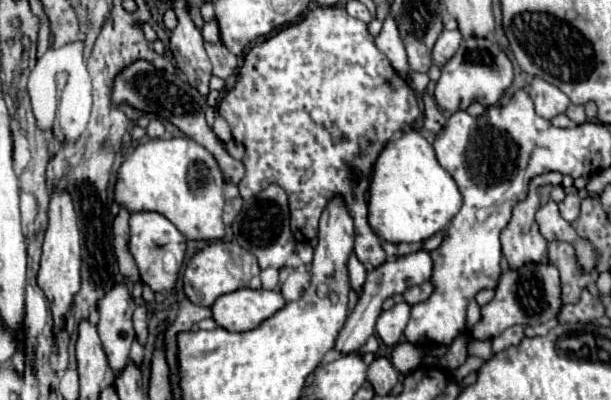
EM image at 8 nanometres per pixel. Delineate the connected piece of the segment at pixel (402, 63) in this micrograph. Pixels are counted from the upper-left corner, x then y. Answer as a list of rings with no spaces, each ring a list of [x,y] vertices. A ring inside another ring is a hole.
[[[386,16],[386,20],[382,22],[382,30],[380,34],[374,38],[374,44],[380,52],[384,52],[388,56],[388,60],[406,76],[408,74],[408,58],[406,58],[406,50],[404,50],[404,42],[400,40],[398,34],[398,26],[396,20],[392,16]]]

